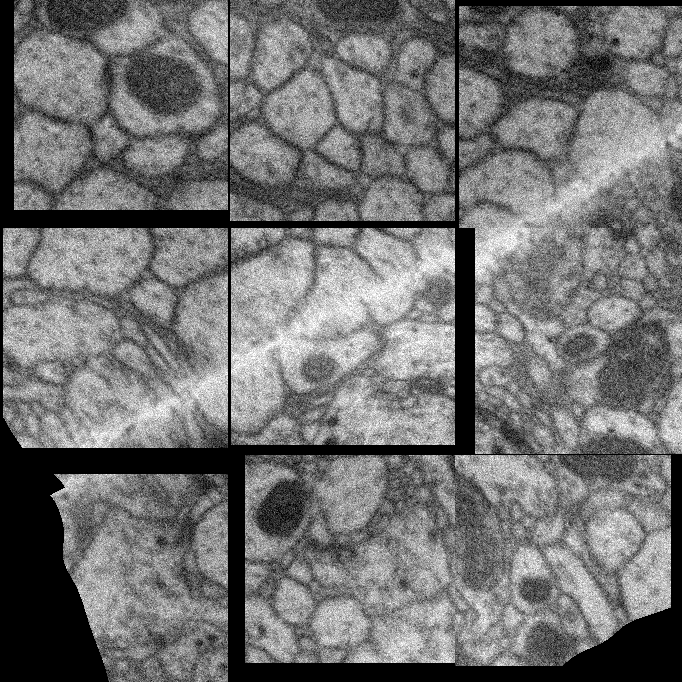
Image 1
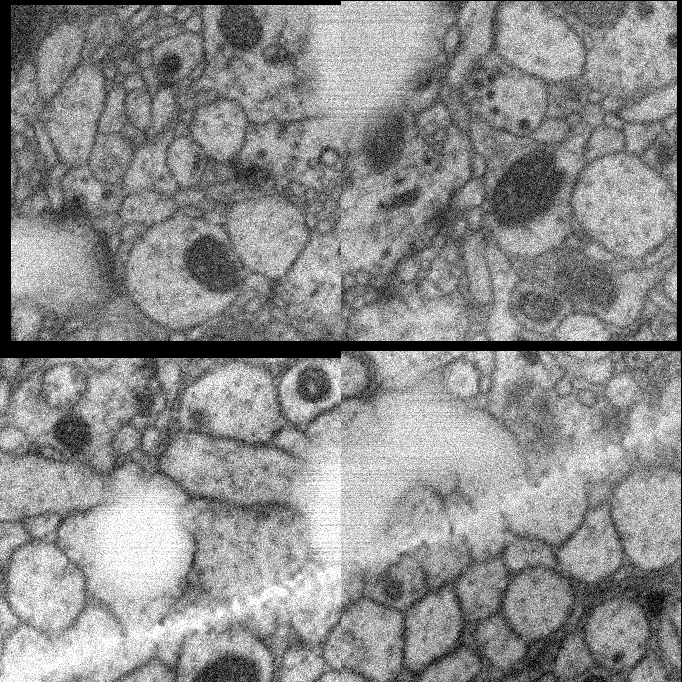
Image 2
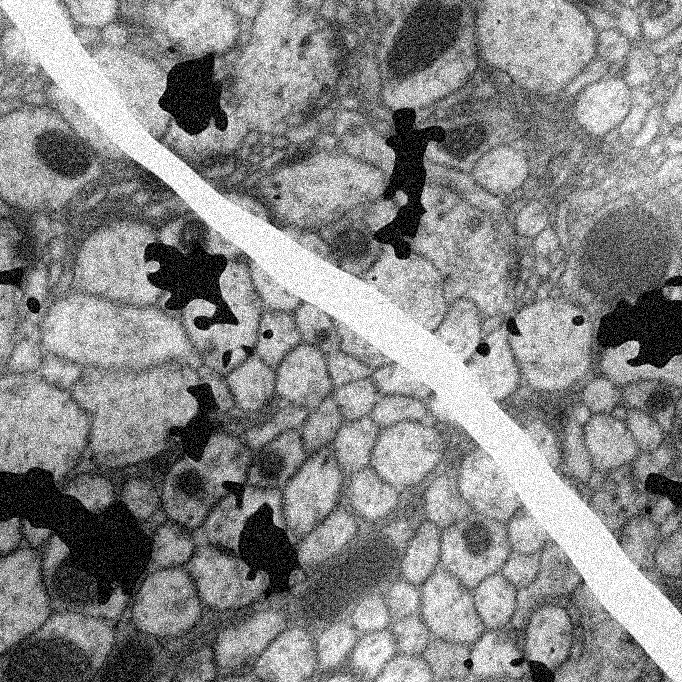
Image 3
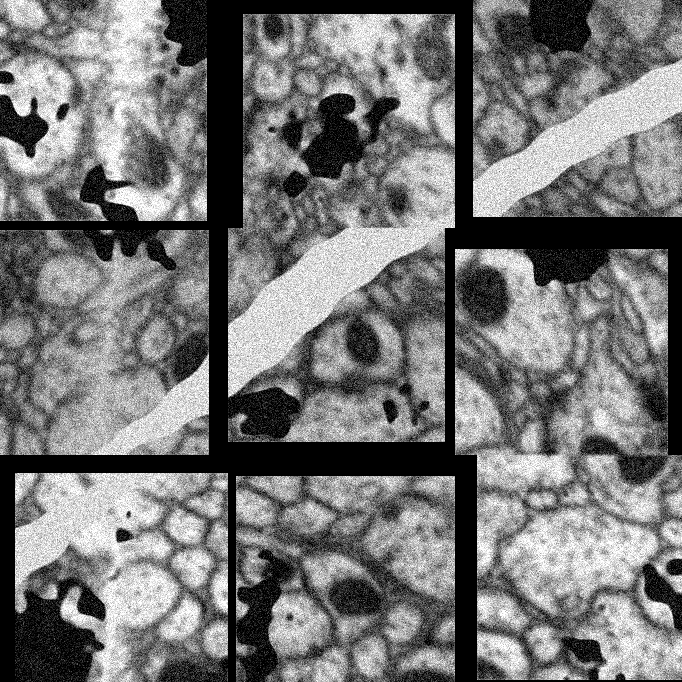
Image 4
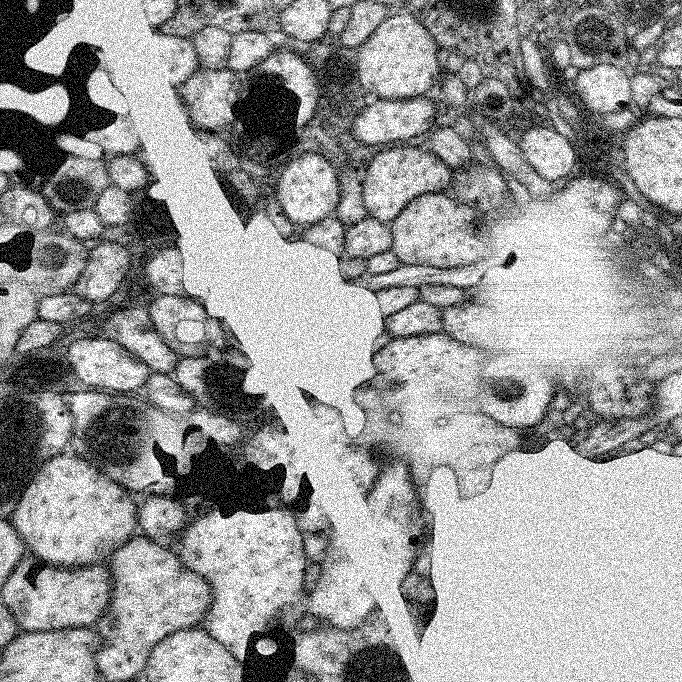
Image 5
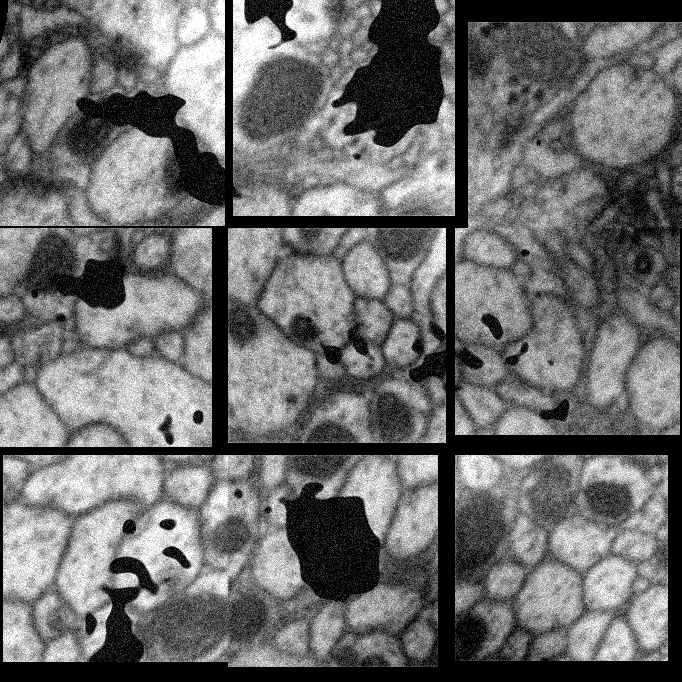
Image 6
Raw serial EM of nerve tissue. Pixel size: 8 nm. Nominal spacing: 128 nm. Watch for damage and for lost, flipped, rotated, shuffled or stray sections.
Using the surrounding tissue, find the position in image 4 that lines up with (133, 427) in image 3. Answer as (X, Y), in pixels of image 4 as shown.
(434, 566)

